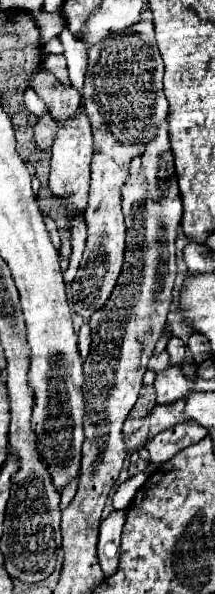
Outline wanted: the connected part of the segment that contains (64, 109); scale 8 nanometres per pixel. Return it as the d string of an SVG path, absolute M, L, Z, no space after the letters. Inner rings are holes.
M40 69L28 83L30 89L34 89L38 93L38 97L42 97L46 101L46 105L50 107L50 113L54 115L54 119L66 119L74 113L78 113L80 109L80 95L78 91L74 91L74 87L66 87L62 85L50 71Z

